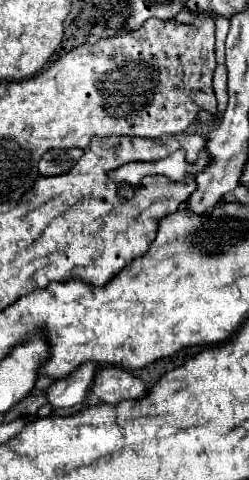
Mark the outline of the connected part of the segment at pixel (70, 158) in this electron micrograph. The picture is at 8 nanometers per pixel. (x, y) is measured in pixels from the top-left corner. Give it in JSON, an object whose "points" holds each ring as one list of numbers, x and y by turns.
{"points":[[54,148,54,150,48,150,42,160,38,162,38,172,42,176,58,176,58,174,64,174,68,172,82,156,84,152,80,148,70,148,70,150,60,150,60,148]]}

